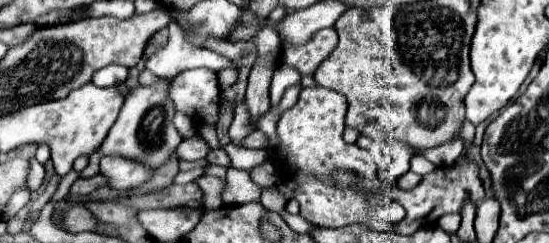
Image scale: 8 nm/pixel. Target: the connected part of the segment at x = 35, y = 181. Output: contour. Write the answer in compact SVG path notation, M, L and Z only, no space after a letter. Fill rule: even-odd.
M32 159L30 163L32 163L32 169L30 169L30 175L28 175L28 185L30 185L32 191L36 191L44 181L44 167L36 159Z

